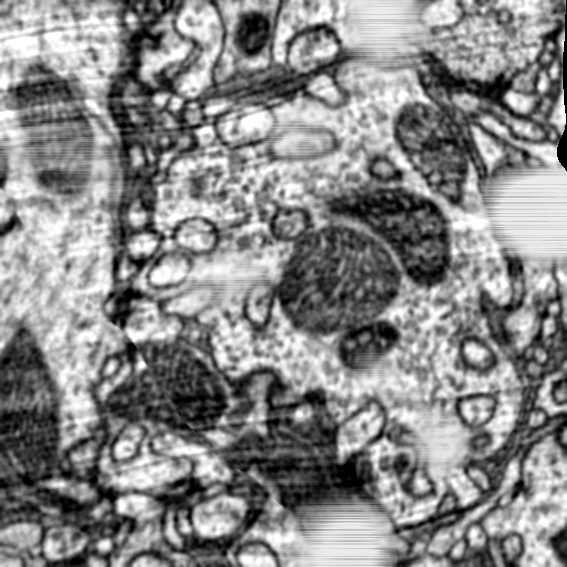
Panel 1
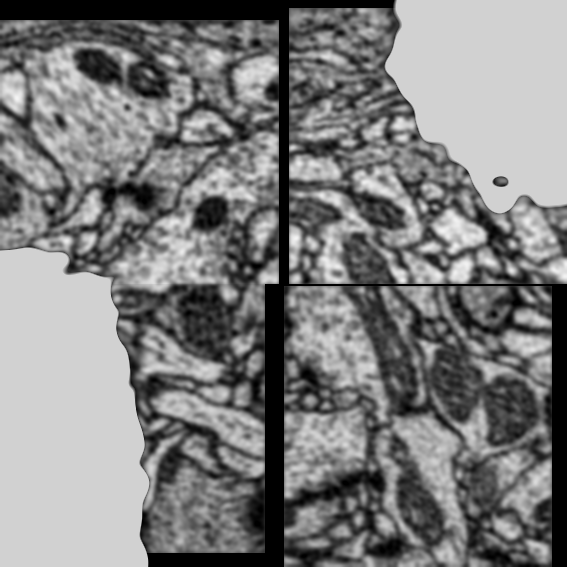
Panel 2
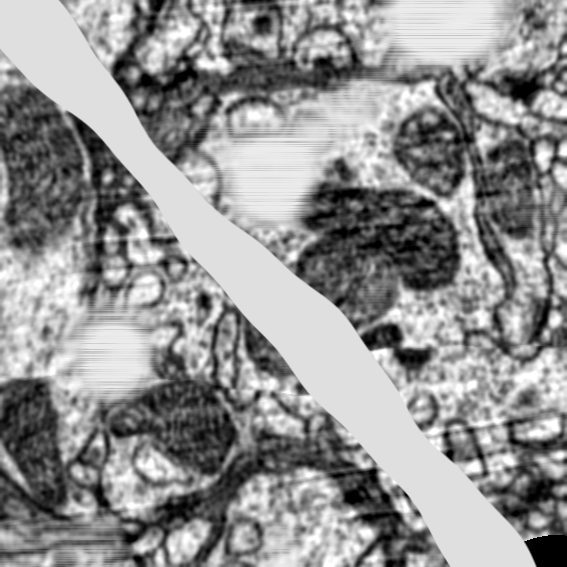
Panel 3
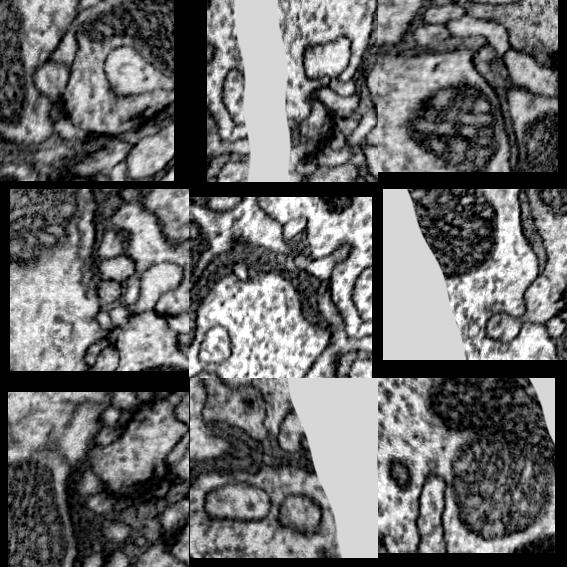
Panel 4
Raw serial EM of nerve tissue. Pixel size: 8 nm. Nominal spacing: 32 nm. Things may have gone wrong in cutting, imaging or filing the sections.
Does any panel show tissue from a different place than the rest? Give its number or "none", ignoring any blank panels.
2

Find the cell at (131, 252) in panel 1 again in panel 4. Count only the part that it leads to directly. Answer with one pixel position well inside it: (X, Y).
(117, 269)

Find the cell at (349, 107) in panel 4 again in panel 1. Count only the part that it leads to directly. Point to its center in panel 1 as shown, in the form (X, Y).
(481, 477)

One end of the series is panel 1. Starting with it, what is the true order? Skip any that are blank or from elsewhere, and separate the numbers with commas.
1, 3, 4

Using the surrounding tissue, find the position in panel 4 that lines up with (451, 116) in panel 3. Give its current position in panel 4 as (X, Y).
(488, 89)

